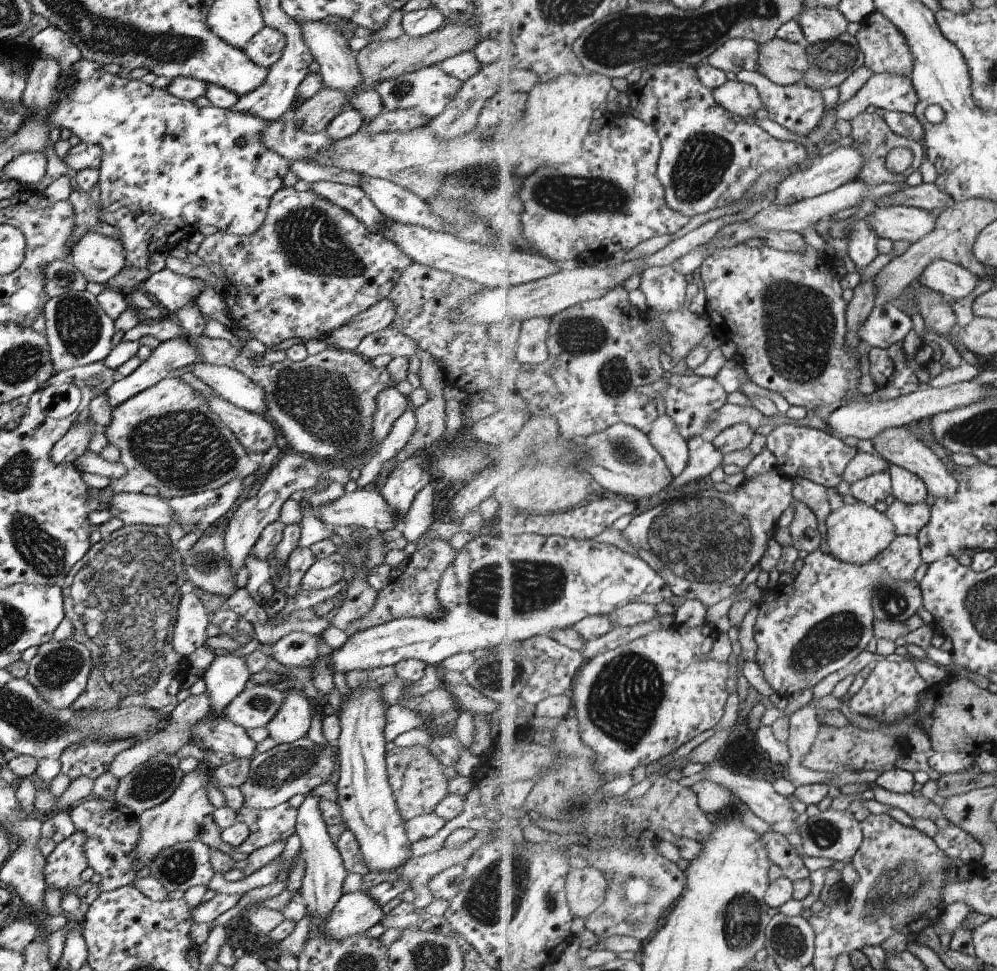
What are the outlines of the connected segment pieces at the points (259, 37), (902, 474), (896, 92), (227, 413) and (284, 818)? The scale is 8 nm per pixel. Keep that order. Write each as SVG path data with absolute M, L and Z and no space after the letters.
M261 27L241 48L242 53L257 66L269 68L280 56L285 37L271 27Z
M892 464L889 471L892 477L892 494L897 499L915 504L929 498L928 486L920 476L896 464Z
M883 71L874 73L846 103L837 106L836 117L852 121L863 111L882 107L885 111L915 114L919 95L912 77Z
M219 396L204 399L250 457L259 457L272 446L281 444L277 429L267 417L237 408Z
M287 802L270 809L239 808L243 823L248 826L248 837L237 848L239 857L244 857L279 839L286 839L294 832L296 809Z

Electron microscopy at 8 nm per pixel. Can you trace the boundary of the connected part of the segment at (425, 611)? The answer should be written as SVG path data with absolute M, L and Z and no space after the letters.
M437 537L415 549L412 554L407 555L405 559L393 567L392 573L389 574L388 583L376 593L372 609L350 624L352 630L362 631L401 617L424 616L431 619L440 617L441 610L436 590L442 572L451 564L455 555L456 550L451 548L448 541Z

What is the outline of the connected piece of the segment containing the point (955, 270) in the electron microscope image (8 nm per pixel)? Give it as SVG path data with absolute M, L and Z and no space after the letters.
M935 259L925 267L917 281L956 302L967 298L981 278L963 265L945 259Z

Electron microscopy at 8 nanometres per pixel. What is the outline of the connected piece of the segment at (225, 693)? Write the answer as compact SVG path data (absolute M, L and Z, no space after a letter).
M229 651L215 655L202 674L210 700L209 715L223 715L224 708L244 689L249 675L244 657Z

